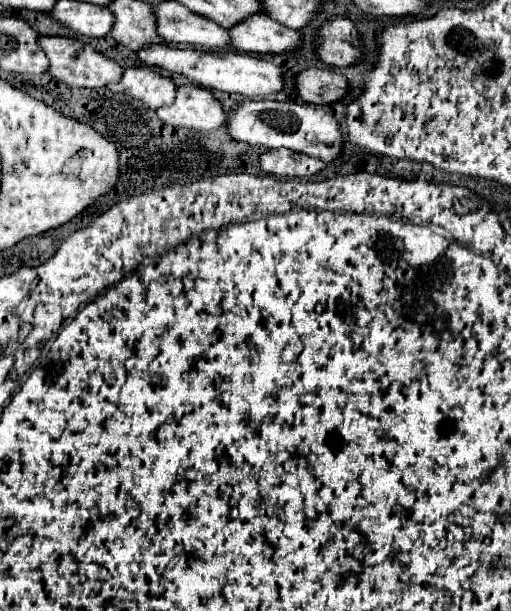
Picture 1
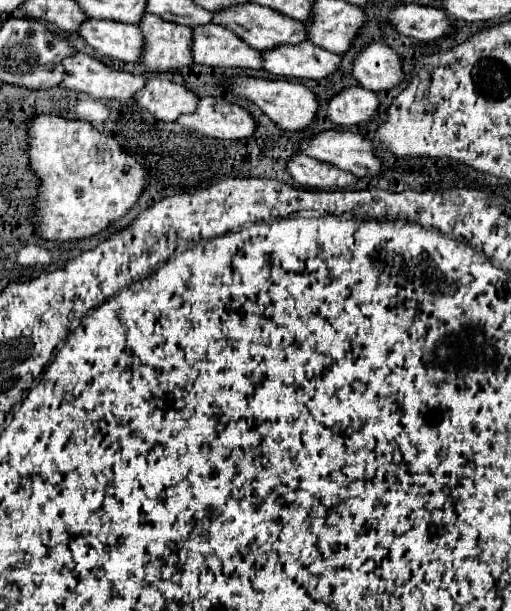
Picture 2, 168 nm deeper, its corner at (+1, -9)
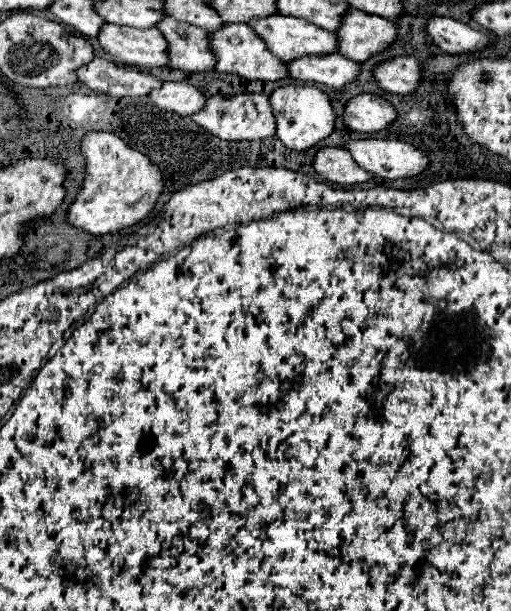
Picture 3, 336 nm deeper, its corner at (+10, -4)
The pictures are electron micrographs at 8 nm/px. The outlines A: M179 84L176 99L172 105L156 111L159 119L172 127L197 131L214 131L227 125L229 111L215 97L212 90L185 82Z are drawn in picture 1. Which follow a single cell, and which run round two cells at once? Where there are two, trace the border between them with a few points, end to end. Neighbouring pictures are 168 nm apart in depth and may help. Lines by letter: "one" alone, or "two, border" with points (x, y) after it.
A: one

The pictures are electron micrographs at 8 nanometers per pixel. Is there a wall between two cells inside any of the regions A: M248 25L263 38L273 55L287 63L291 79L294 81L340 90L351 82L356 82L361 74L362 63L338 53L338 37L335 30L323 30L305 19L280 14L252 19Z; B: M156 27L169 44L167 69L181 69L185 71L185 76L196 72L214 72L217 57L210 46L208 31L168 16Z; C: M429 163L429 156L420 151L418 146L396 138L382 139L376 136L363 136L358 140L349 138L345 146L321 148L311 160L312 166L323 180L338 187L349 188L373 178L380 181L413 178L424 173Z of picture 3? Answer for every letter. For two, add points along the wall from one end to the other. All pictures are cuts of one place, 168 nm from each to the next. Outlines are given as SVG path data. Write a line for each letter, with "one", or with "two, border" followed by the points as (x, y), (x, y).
A: two, border (337, 52), (325, 55), (306, 55), (287, 63)
B: one
C: two, border (345, 145), (354, 160), (374, 177)

